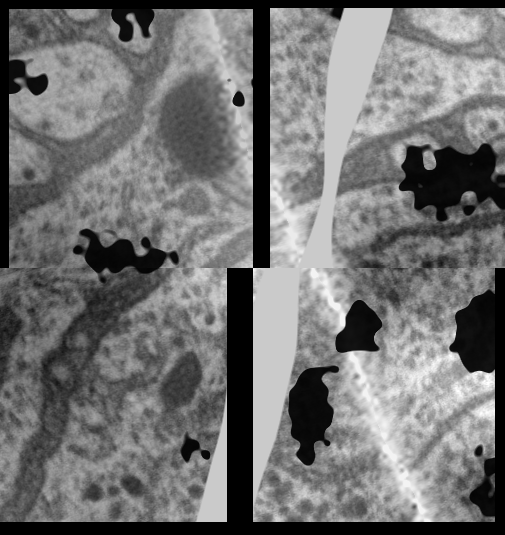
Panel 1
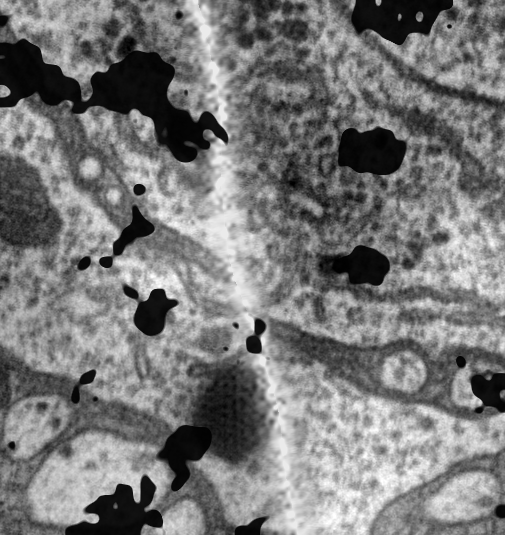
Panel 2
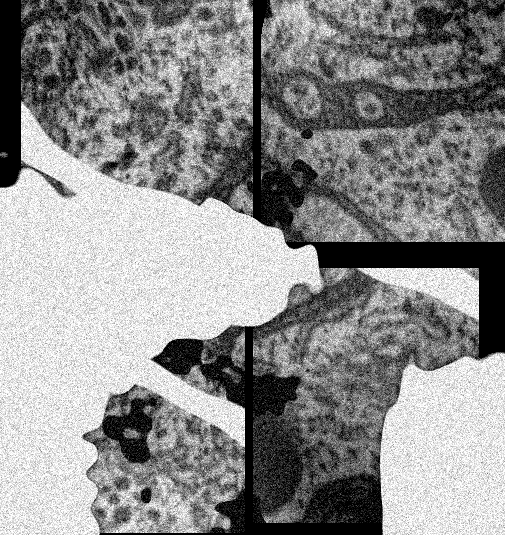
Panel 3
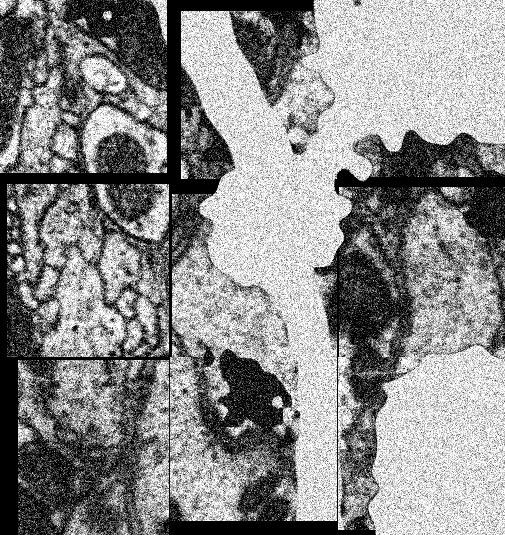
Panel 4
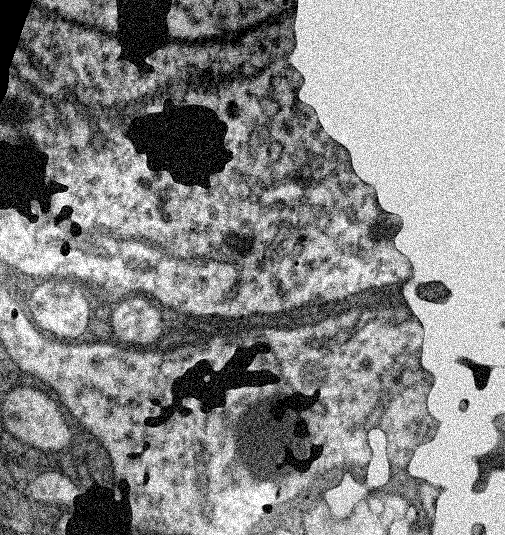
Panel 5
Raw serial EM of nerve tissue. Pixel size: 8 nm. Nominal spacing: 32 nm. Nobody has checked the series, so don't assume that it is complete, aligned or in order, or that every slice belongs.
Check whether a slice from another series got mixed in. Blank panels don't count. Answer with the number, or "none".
4

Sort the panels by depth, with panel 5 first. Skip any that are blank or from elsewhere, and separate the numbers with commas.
5, 2, 1, 3

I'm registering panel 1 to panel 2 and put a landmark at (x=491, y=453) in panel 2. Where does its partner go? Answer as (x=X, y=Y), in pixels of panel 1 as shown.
(x=488, y=57)

